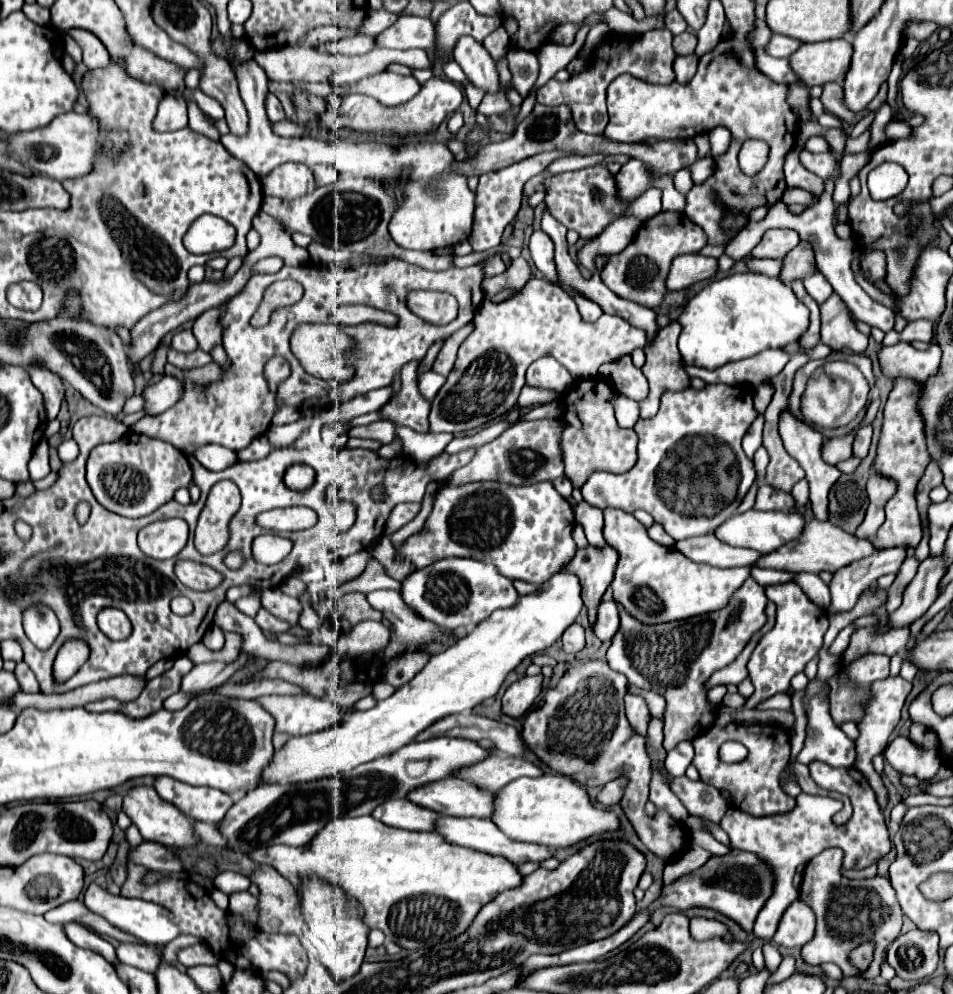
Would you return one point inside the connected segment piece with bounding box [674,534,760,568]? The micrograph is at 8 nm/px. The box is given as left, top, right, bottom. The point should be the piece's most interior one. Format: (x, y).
(704, 549)

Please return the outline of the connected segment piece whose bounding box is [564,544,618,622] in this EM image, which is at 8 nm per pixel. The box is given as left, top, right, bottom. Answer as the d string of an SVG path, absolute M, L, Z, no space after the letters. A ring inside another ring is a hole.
M604 544L602 548L596 546L586 546L578 548L574 558L566 564L564 570L576 574L582 584L582 600L584 606L588 608L588 618L596 618L596 606L600 604L602 594L612 582L614 568L618 562L618 552Z

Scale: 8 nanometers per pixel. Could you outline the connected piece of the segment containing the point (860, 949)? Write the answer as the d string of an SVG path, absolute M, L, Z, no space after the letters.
M864 942L864 944L856 946L856 948L848 954L848 960L850 960L860 972L866 972L866 968L868 968L870 962L872 962L872 956L874 956L874 942Z

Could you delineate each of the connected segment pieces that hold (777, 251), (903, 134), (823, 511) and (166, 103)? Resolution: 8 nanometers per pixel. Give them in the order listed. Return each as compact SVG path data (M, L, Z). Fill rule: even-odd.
M782 228L766 230L760 244L752 250L752 256L754 258L784 258L784 254L788 254L788 250L792 250L798 242L800 238L794 230L782 230Z
M890 122L886 126L886 136L888 140L902 140L902 138L910 138L912 136L912 128L906 122Z
M784 410L782 418L780 418L780 436L784 442L786 452L798 460L798 464L804 468L806 472L806 480L810 484L810 502L812 502L812 510L814 516L820 520L828 520L828 490L832 488L832 484L840 478L840 470L836 466L830 466L822 460L822 446L824 446L824 436L818 434L812 426L796 420L788 410Z
M168 94L158 105L157 115L153 121L153 128L158 132L178 130L188 124L186 102L179 95Z

